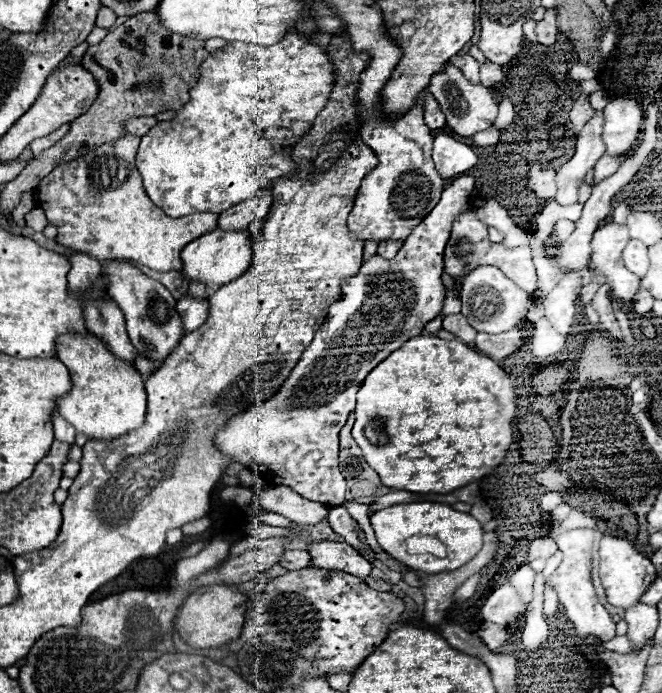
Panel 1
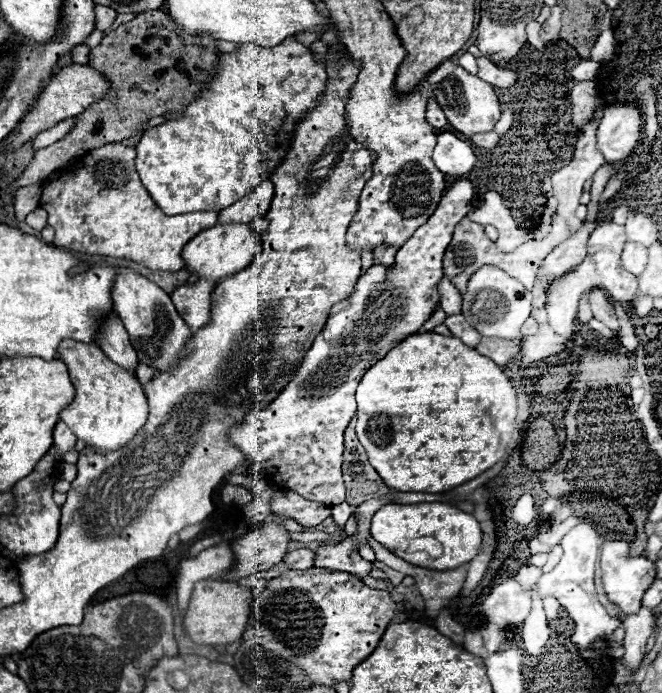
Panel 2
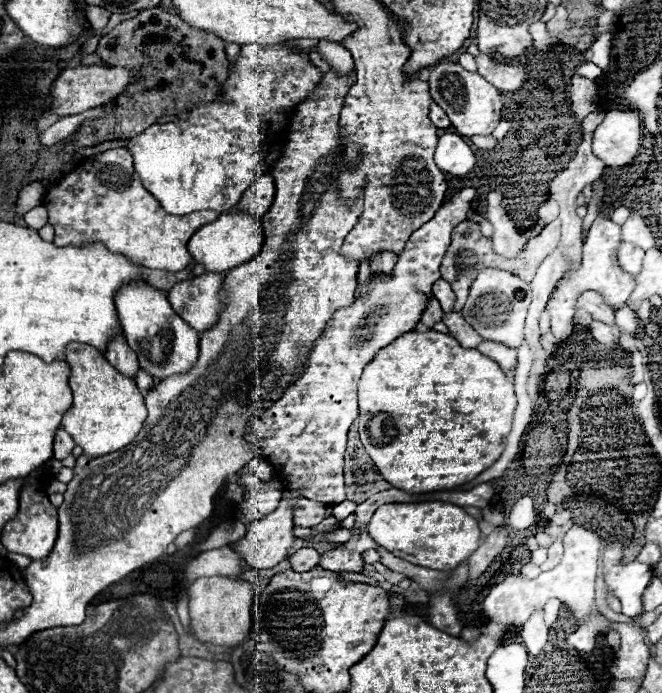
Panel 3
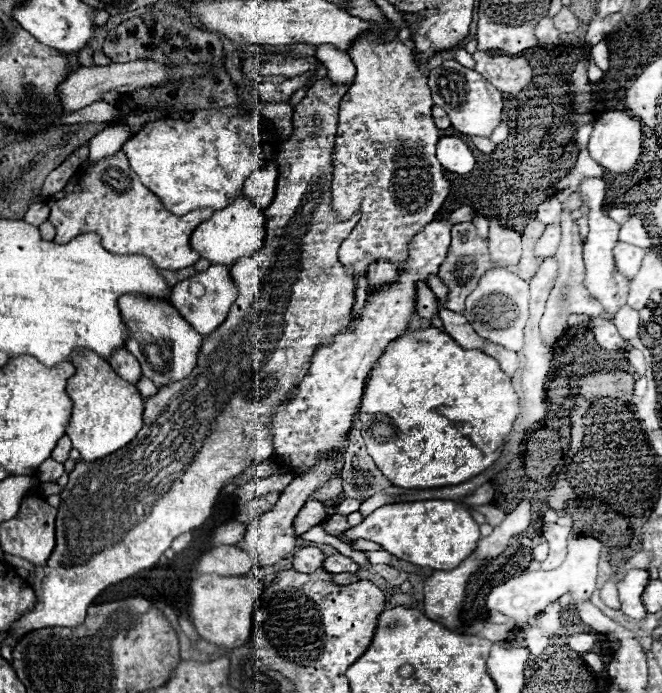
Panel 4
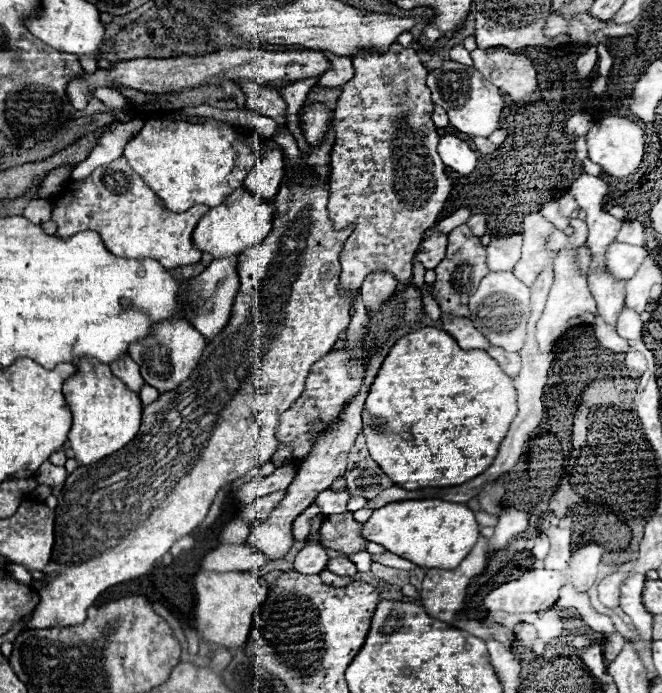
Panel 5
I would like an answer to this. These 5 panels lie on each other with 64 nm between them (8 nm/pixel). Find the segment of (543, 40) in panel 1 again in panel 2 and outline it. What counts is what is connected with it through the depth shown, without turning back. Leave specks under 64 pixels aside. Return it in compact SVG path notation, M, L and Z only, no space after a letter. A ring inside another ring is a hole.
M552 6L552 12L550 12L550 18L542 24L542 30L540 30L540 38L544 42L552 42L552 40L558 40L558 32L560 32L560 8L558 6Z

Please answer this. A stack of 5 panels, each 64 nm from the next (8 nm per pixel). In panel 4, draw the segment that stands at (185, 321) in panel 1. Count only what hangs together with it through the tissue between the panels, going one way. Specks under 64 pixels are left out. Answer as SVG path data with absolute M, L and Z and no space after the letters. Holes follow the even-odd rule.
M210 266L206 272L200 272L192 278L186 278L186 280L178 282L172 288L172 294L170 294L172 306L202 336L208 336L210 332L214 332L222 324L222 320L226 318L234 298L236 298L236 286L230 278L230 268L228 266ZM198 284L204 288L204 292L200 296L198 296Z

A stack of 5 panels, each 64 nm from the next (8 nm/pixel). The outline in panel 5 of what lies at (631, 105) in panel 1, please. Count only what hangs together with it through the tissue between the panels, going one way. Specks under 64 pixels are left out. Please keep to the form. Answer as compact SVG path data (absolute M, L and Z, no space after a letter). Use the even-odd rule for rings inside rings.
M604 116L600 122L592 126L586 136L588 140L588 156L592 162L600 164L602 170L610 176L622 178L624 172L634 172L640 166L644 154L644 136L638 122L624 118L624 116Z

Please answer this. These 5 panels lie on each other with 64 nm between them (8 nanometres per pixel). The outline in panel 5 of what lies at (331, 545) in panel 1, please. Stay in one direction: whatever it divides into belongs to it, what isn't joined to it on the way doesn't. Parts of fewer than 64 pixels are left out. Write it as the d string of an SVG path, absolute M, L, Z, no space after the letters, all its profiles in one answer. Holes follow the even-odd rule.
M330 558L326 570L334 572L338 576L354 576L356 574L356 566L348 558Z

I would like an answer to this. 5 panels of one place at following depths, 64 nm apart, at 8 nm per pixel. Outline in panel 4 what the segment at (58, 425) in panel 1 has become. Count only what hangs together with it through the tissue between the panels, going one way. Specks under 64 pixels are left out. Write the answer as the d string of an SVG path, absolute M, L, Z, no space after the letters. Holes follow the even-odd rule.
M62 436L56 444L56 450L52 450L52 458L58 462L64 462L68 458L68 452L72 450L72 442L68 436Z

